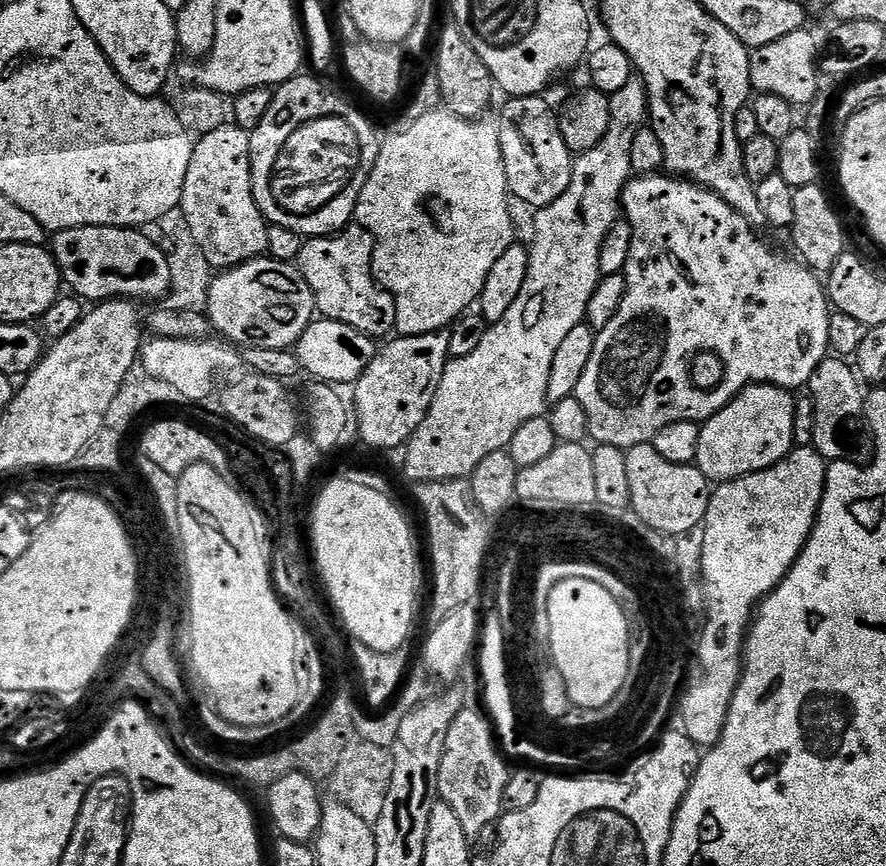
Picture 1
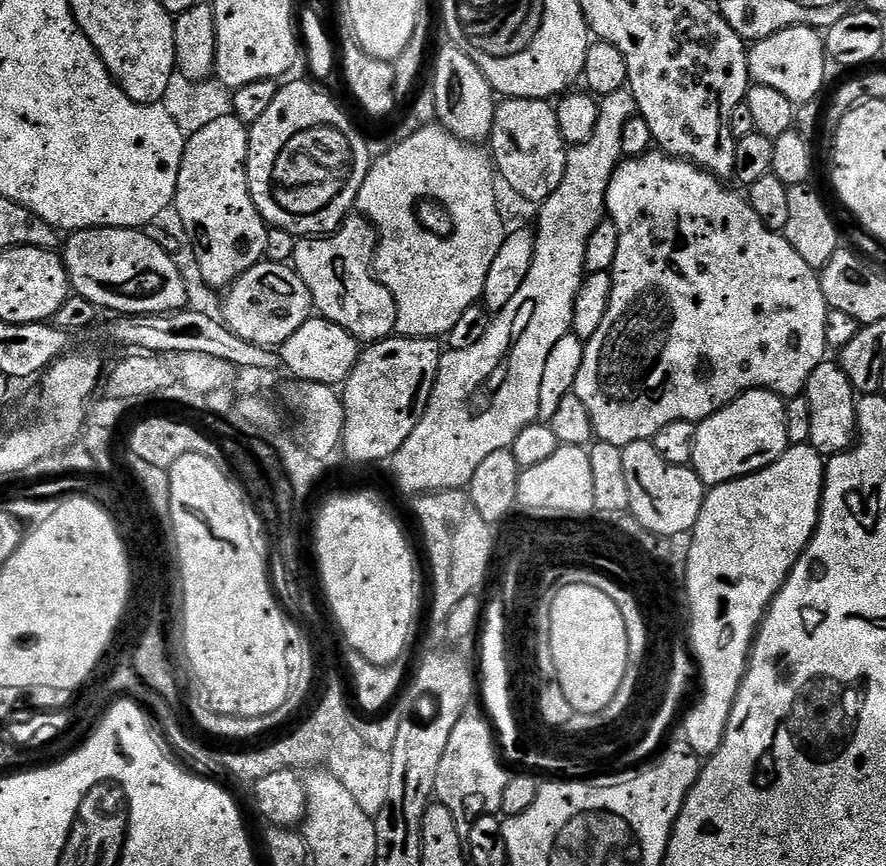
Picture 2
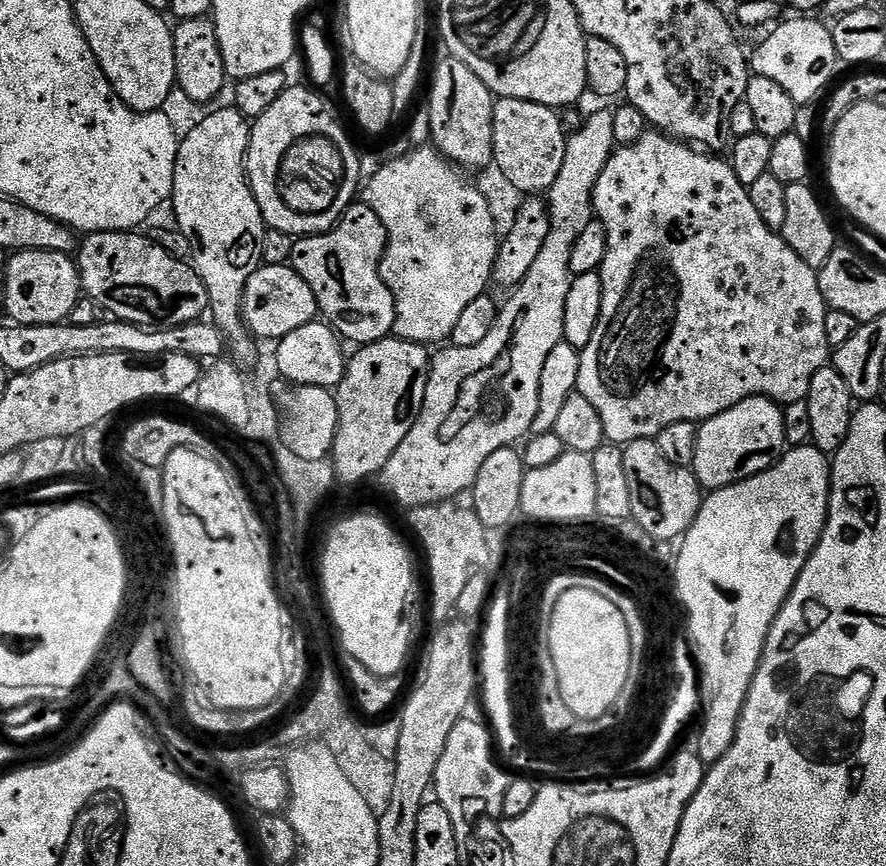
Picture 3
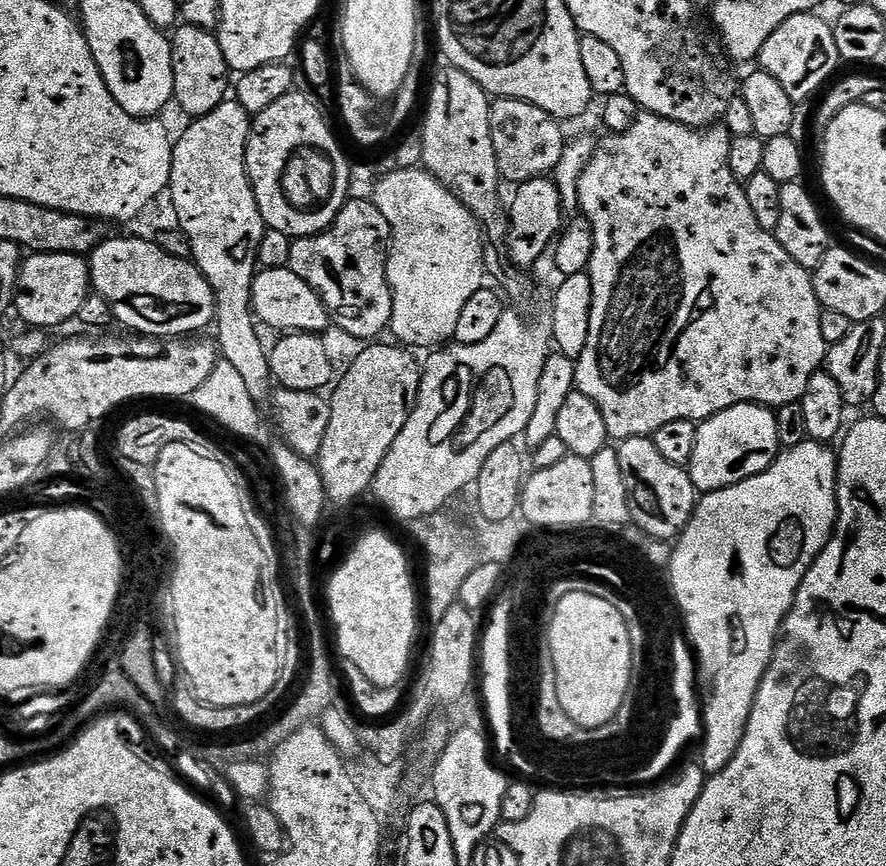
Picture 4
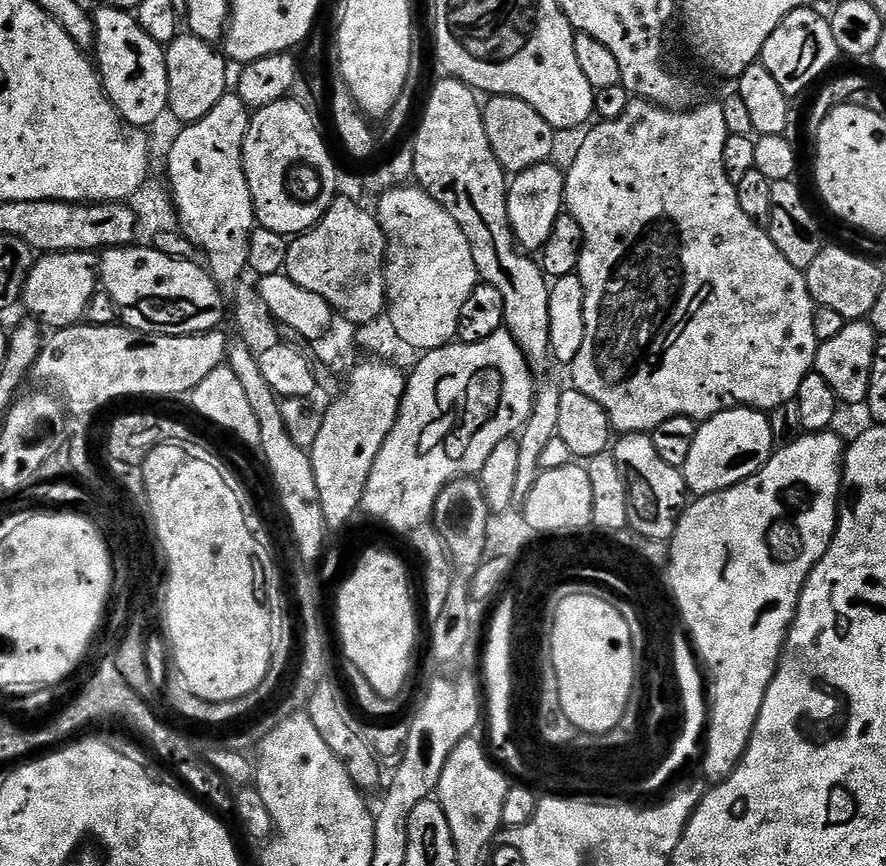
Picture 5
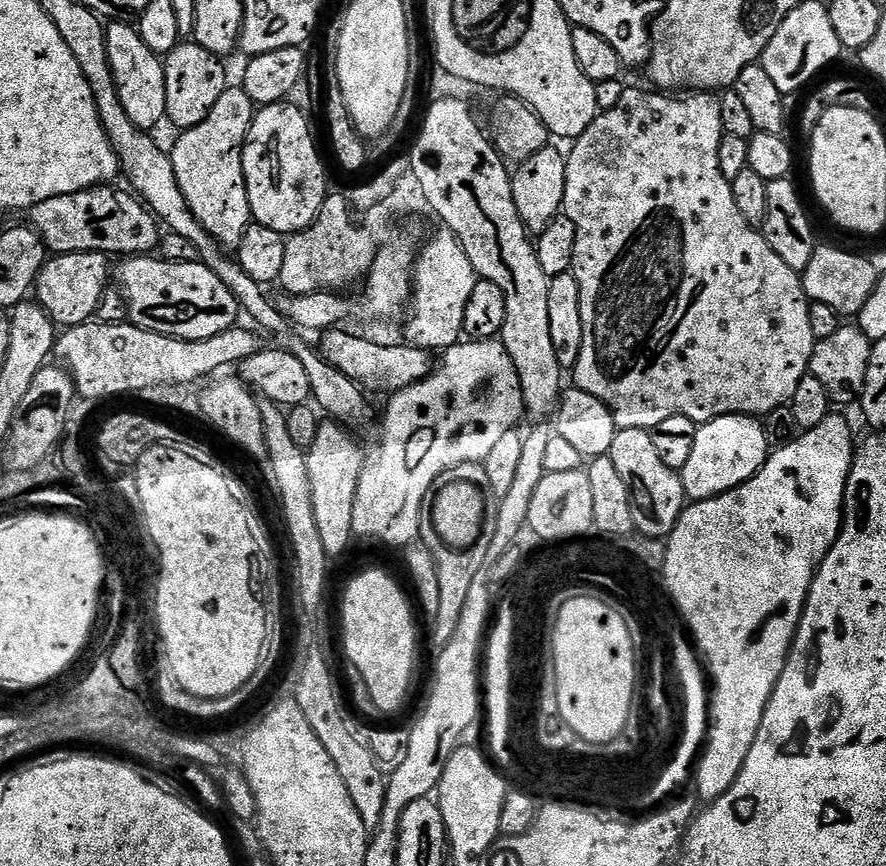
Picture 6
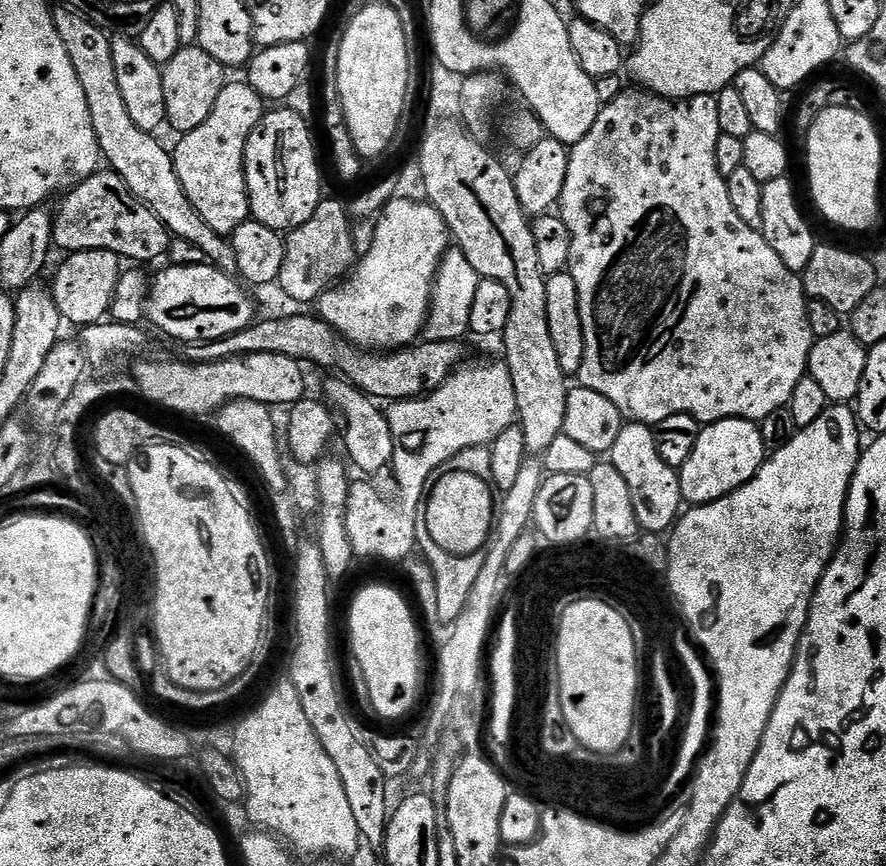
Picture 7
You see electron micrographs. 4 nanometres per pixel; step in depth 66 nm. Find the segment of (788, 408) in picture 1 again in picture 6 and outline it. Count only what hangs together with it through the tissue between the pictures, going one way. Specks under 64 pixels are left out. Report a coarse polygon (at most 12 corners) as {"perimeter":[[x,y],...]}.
{"perimeter":[[751,416],[701,424],[679,472],[685,497],[709,500],[766,463]]}

